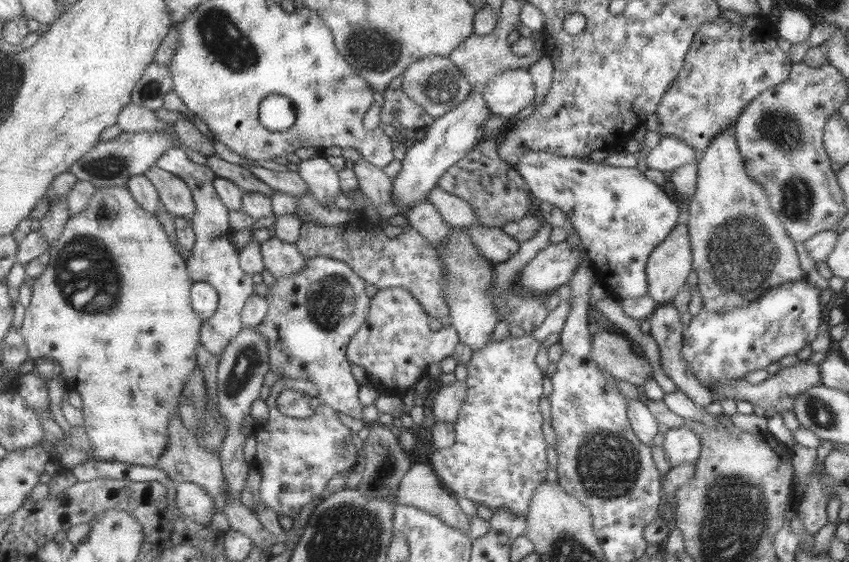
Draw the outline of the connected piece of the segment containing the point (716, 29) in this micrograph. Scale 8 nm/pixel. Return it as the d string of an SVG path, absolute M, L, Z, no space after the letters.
M761 14L759 16L742 16L741 25L732 24L723 16L715 17L699 29L699 33L693 35L687 54L679 73L671 86L665 89L655 114L657 115L657 134L663 136L675 136L677 140L689 144L699 158L703 150L707 148L709 140L717 132L729 129L741 114L741 111L750 100L757 94L761 94L765 88L775 84L781 84L789 76L792 61L789 54L777 47L778 32L776 26L771 23L769 17Z

